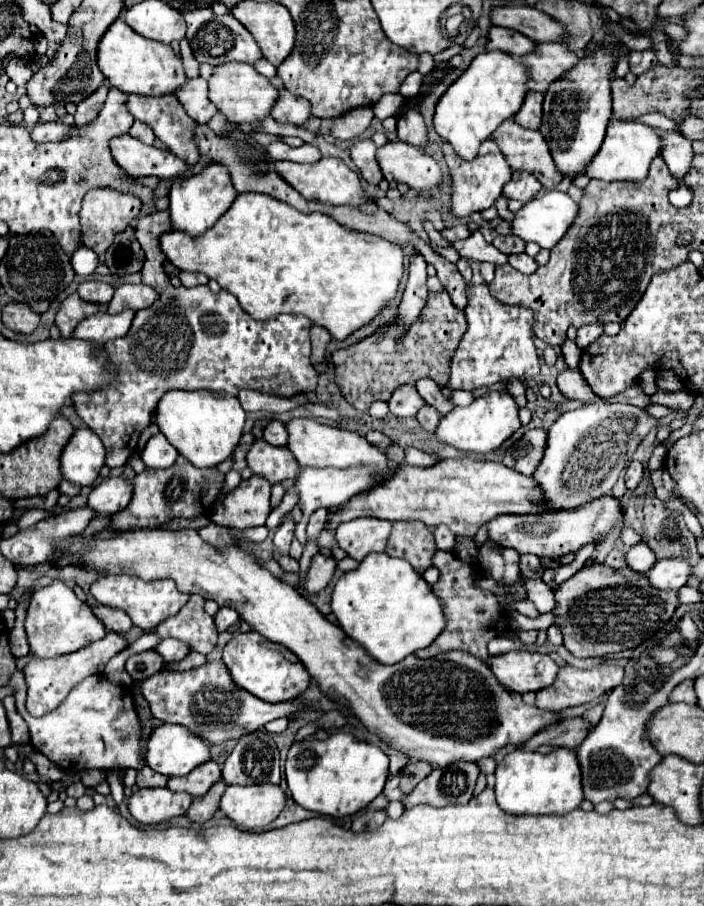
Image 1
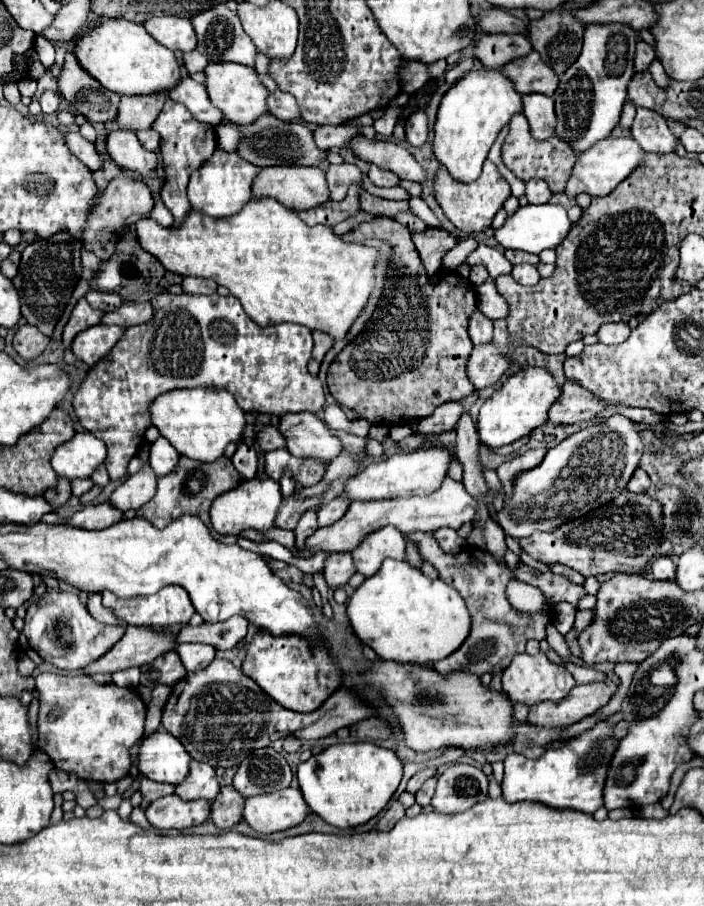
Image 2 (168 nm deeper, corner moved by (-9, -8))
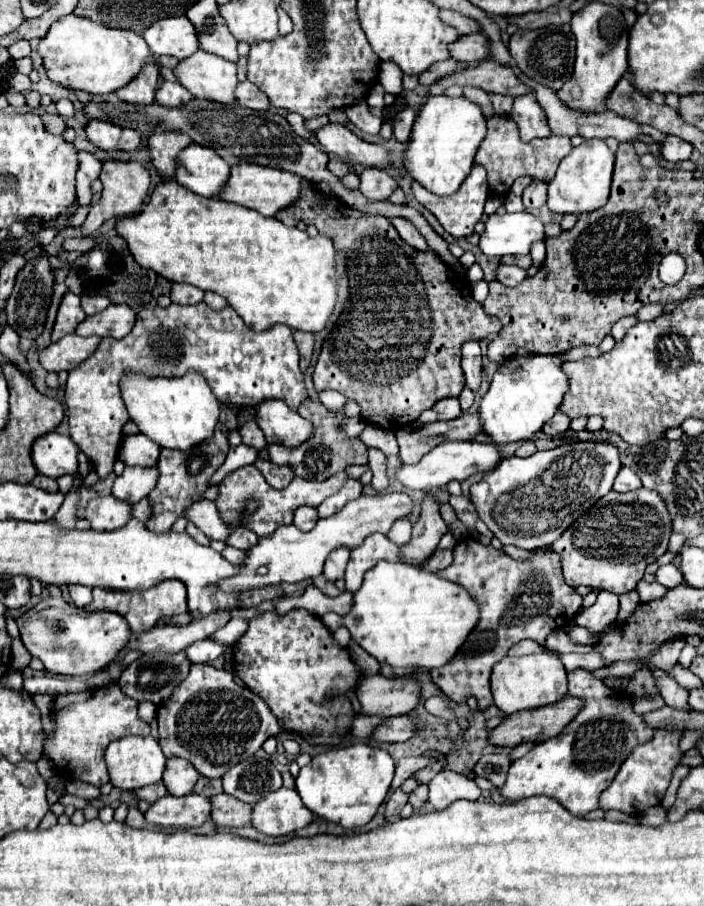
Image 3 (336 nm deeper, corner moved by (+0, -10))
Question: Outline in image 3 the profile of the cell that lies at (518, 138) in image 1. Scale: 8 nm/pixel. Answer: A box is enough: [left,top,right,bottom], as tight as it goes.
[475,114,573,196]

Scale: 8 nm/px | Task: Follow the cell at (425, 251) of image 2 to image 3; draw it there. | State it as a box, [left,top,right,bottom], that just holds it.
[391,218,427,250]

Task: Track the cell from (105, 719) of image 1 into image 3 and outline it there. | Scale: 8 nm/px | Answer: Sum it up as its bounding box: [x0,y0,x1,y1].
[45,684,149,786]

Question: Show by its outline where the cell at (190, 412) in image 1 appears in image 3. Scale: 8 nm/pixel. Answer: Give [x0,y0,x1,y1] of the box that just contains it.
[121,372,219,450]

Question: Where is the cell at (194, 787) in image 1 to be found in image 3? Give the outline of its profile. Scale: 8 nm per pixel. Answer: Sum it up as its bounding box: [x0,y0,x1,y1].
[163,756,199,796]

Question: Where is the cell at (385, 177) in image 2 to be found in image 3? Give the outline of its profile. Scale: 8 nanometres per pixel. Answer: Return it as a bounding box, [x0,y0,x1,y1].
[359,168,397,200]

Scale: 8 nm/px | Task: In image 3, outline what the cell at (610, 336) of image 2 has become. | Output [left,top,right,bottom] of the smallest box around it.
[611,316,637,342]

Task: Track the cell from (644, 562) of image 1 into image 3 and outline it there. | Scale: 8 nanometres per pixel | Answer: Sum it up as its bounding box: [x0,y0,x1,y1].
[657,564,683,588]

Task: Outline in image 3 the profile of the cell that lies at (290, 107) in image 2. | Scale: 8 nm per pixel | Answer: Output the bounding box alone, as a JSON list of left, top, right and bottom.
[235,80,269,110]

